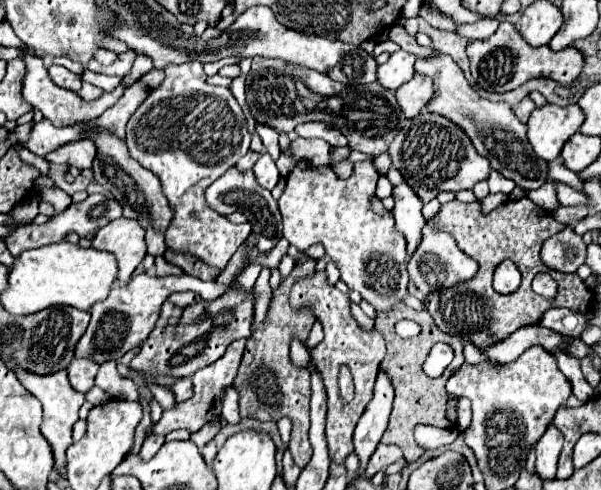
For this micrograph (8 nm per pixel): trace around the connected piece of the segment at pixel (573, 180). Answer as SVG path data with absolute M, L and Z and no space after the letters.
M563 157L551 161L551 179L557 181L557 183L565 183L577 191L583 191L583 181L579 181L579 175L573 173L571 169L565 167L563 163Z

